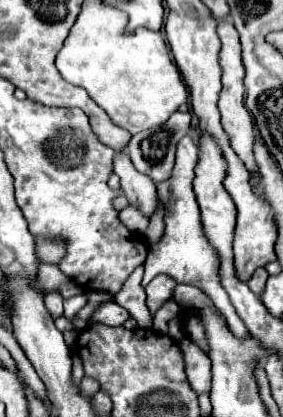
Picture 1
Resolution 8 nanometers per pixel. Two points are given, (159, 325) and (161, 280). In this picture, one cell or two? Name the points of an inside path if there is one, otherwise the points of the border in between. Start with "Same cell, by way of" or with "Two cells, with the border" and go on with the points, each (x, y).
Two cells, with the border (153, 317), (154, 313), (160, 309), (160, 305), (170, 297), (173, 297)

